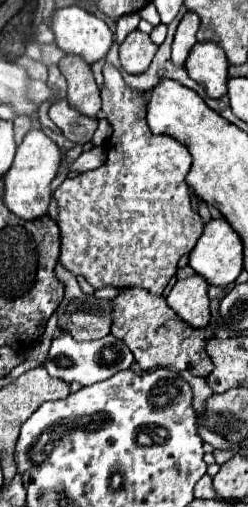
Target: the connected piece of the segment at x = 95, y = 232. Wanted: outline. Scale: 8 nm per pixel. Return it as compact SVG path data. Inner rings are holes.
M105 63L105 87L101 89L101 111L113 127L107 143L107 159L101 167L65 179L55 199L59 205L57 225L61 229L61 255L59 261L73 275L83 275L95 289L101 287L141 287L153 295L161 295L169 279L177 271L177 263L187 255L203 233L203 219L193 211L185 175L191 167L191 155L185 145L169 135L153 135L145 121L145 97L139 91L125 87L119 71Z

